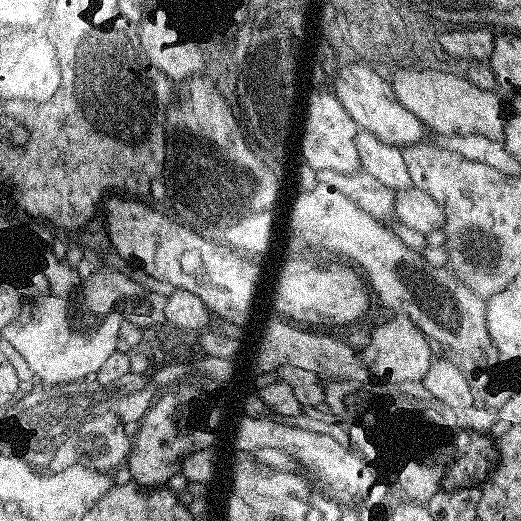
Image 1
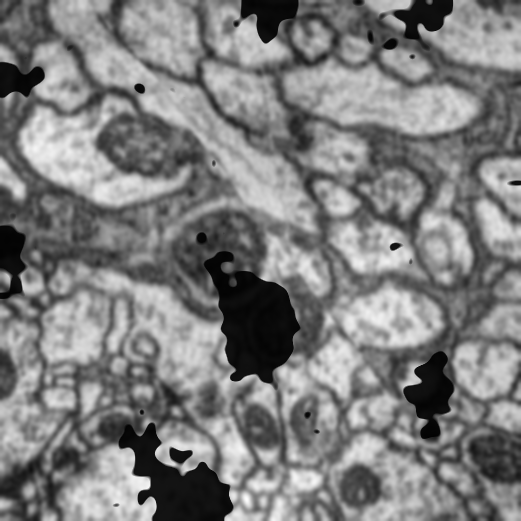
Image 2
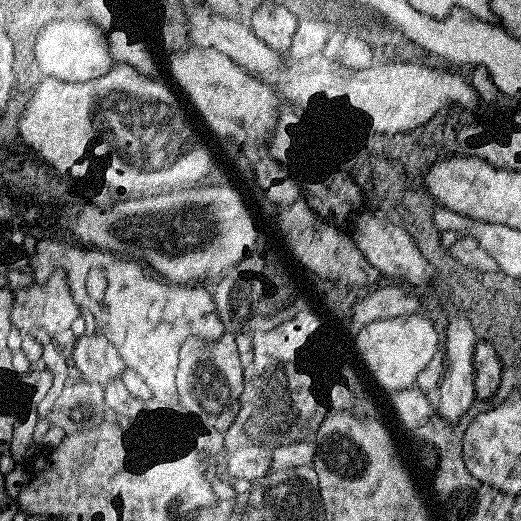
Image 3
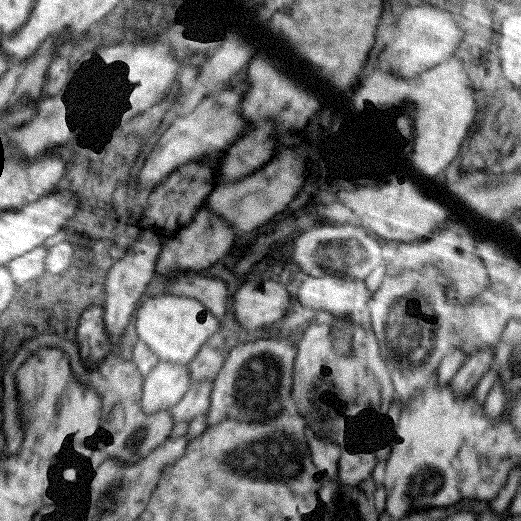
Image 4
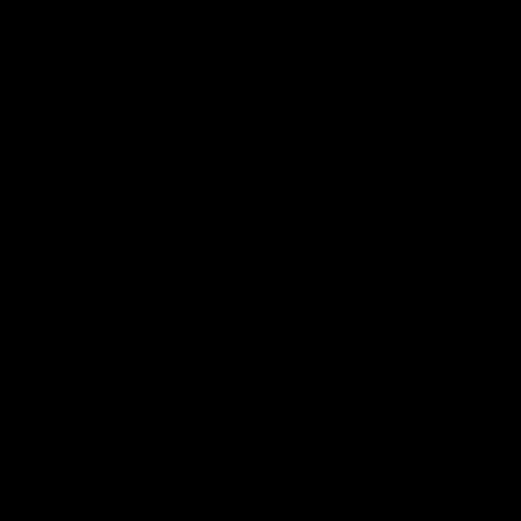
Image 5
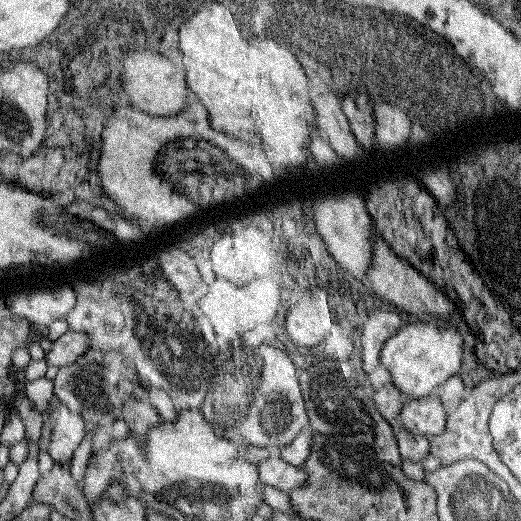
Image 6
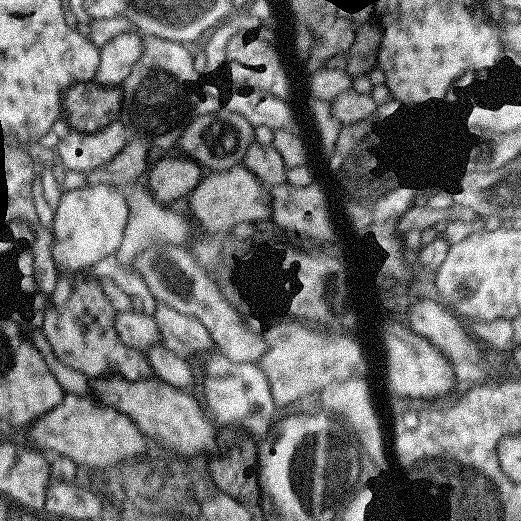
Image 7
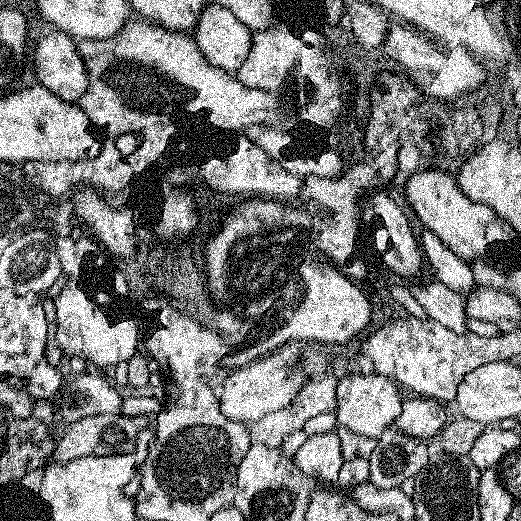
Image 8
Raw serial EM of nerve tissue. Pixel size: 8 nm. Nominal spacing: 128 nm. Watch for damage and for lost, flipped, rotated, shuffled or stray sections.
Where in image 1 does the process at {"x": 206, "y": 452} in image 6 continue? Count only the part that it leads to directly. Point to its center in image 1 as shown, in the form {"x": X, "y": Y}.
{"x": 58, "y": 501}

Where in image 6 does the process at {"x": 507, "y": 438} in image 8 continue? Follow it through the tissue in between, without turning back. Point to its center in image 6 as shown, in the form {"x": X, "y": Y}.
{"x": 426, "y": 417}

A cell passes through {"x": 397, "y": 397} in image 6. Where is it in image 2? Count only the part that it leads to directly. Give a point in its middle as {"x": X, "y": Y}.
{"x": 471, "y": 413}

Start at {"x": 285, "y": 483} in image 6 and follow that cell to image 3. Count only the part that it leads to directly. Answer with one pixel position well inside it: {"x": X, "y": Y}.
{"x": 252, "y": 463}

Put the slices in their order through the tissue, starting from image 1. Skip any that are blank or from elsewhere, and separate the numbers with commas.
1, 7, 8, 2, 3, 4, 6

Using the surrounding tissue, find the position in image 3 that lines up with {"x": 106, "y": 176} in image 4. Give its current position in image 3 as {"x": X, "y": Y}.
{"x": 434, "y": 169}

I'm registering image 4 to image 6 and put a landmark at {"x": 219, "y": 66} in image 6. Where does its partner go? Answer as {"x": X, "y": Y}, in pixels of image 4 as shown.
{"x": 318, "y": 56}

